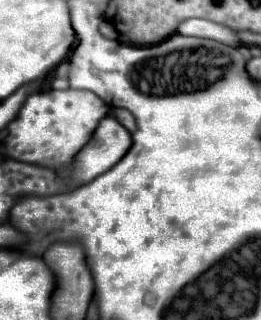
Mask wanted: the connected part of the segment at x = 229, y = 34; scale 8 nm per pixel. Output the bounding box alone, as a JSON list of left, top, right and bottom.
[176,18,240,46]

